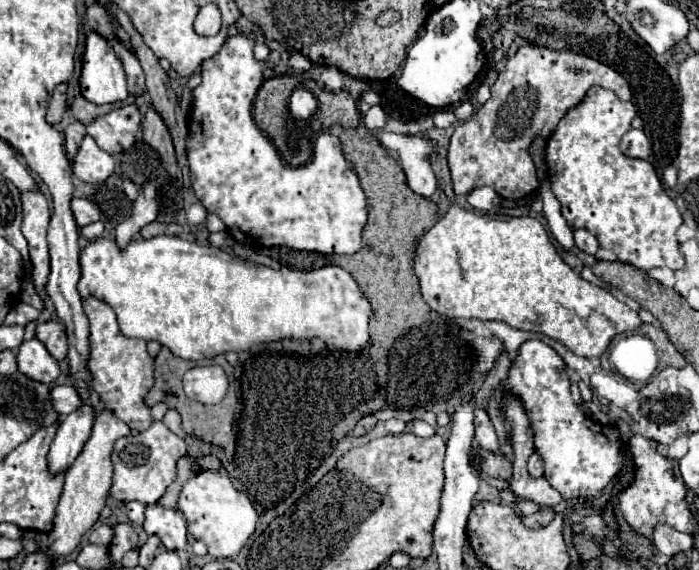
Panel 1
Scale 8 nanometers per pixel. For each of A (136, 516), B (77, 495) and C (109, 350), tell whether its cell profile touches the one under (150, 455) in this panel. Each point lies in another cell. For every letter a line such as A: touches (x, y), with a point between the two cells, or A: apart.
A: touches (136, 502)
B: touches (113, 465)
C: touches (146, 428)

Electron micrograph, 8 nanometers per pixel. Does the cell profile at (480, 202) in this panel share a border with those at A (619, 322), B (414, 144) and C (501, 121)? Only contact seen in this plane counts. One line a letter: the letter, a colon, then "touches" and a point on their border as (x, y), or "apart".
A: touches (479, 211)
B: apart
C: touches (487, 186)

